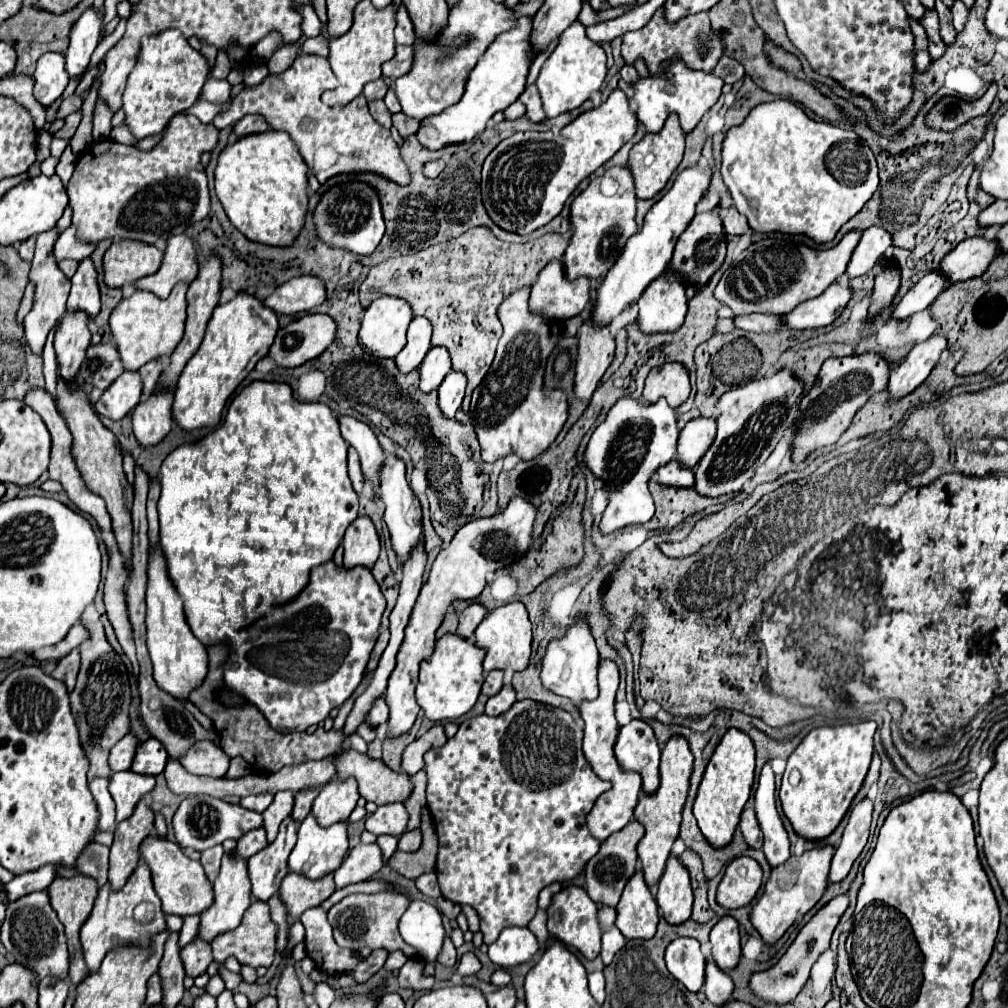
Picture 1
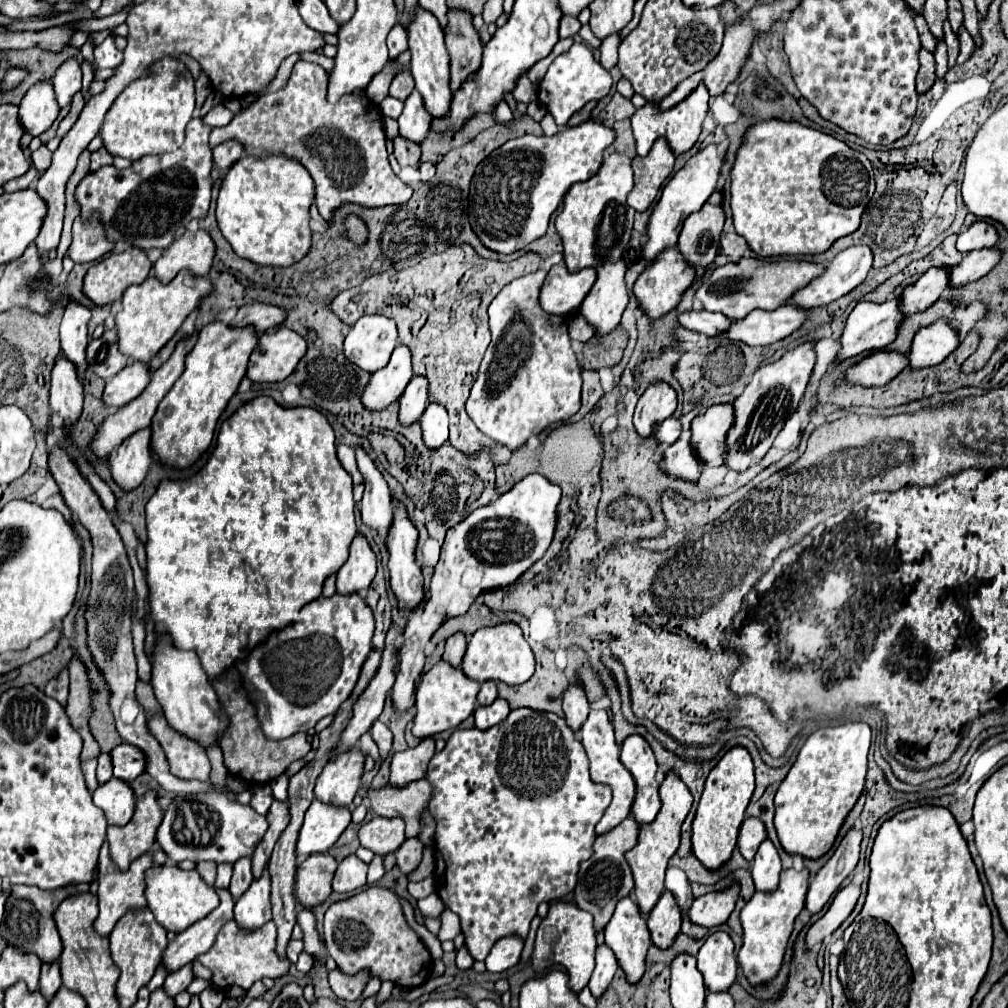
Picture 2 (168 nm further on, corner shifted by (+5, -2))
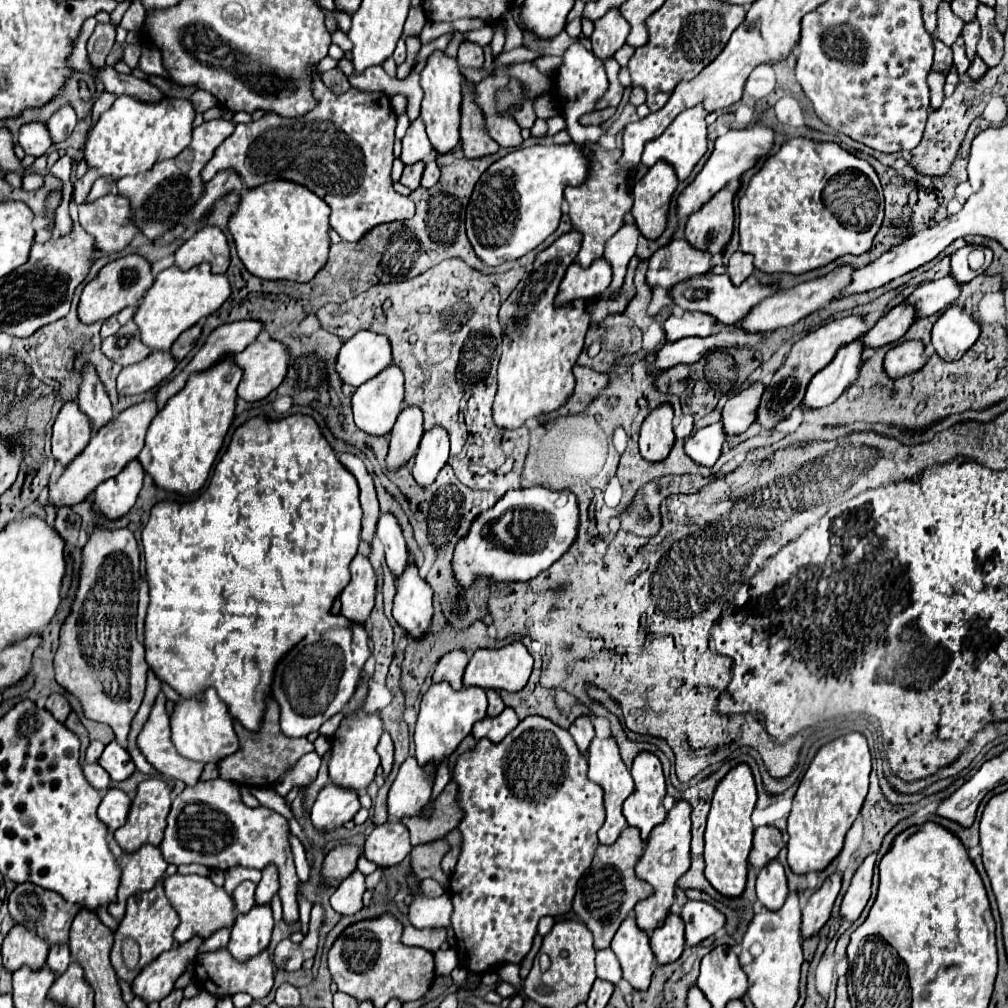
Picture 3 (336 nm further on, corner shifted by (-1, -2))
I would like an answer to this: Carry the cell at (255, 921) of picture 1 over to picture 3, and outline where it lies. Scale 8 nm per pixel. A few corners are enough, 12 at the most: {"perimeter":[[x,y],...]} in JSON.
{"perimeter":[[227,947],[199,957],[195,981],[215,997],[263,999],[273,955],[237,963]]}

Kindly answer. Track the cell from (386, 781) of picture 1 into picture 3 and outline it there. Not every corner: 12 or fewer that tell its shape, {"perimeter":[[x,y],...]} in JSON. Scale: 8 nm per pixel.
{"perimeter":[[457,783],[447,787],[425,817],[403,819],[413,847],[443,839],[465,813]]}

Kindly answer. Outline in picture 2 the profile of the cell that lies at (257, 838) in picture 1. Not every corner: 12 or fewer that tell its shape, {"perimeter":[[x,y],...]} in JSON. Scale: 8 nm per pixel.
{"perimeter":[[251,859],[233,865],[229,891],[235,899],[253,881]]}

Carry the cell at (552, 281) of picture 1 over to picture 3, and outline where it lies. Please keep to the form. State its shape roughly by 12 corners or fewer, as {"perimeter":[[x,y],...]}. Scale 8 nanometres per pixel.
{"perimeter":[[601,257],[587,269],[569,265],[557,305],[597,299],[611,283]]}

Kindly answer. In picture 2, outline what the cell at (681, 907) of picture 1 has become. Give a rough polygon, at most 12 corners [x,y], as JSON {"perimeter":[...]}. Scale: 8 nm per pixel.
{"perimeter":[[663,891],[647,917],[651,939],[665,949],[681,931],[681,909]]}

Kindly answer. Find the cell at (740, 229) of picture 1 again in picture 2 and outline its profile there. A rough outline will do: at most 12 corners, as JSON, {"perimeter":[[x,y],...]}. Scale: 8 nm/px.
{"perimeter":[[725,233],[721,249],[733,261],[747,255],[747,241],[737,233]]}

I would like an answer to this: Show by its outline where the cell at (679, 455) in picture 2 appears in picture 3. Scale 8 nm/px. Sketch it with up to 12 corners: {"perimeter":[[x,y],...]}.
{"perimeter":[[713,423],[685,441],[685,453],[705,467],[721,455],[727,433]]}

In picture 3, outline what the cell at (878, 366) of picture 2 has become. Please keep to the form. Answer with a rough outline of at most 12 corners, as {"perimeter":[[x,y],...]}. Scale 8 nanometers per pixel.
{"perimeter":[[905,341],[889,349],[885,373],[895,379],[921,369],[925,345]]}

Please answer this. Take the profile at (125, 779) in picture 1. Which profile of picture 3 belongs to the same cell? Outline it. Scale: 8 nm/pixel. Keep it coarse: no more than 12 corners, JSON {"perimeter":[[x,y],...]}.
{"perimeter":[[107,789],[97,817],[109,833],[125,823],[131,797]]}

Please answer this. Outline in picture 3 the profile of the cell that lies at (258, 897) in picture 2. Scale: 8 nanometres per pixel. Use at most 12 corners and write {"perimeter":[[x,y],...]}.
{"perimeter":[[271,907],[237,915],[229,953],[239,963],[269,947]]}

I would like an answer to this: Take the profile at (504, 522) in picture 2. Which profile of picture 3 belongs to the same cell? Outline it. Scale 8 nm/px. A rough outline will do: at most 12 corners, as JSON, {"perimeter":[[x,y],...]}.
{"perimeter":[[523,487],[481,513],[455,579],[527,581],[579,531],[571,491]]}

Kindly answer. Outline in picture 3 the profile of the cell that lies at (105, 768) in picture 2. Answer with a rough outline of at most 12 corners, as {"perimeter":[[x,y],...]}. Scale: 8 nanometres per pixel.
{"perimeter":[[99,763],[83,765],[83,775],[91,787],[105,791],[109,775]]}

